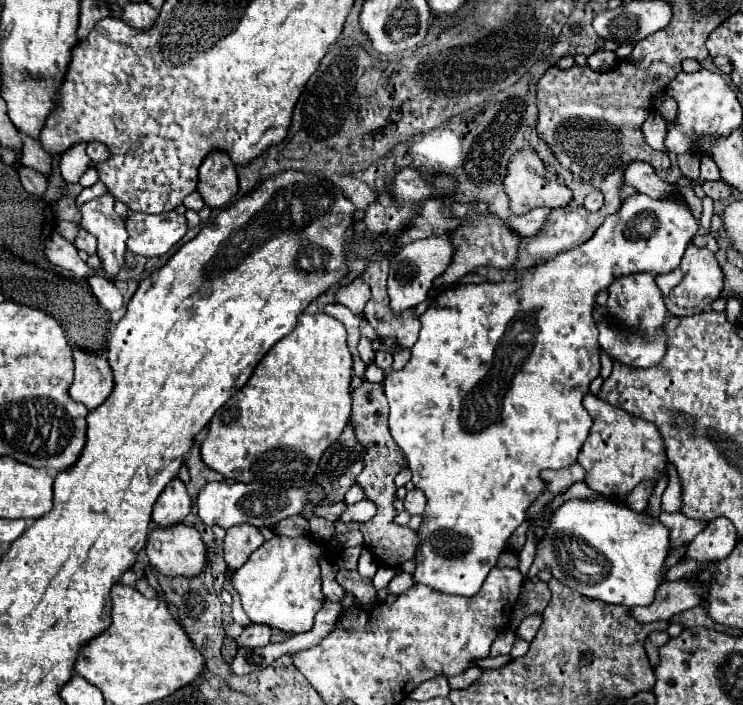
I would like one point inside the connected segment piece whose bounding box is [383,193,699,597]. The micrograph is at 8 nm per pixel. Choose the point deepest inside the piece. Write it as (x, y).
(493, 393)

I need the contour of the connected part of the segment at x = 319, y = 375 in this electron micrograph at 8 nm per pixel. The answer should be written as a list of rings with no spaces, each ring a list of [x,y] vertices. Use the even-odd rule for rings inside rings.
[[[303,313],[297,319],[295,331],[291,331],[291,335],[283,337],[275,347],[271,347],[271,351],[255,367],[247,385],[241,387],[209,421],[209,437],[201,443],[201,457],[203,457],[205,465],[211,467],[213,471],[221,473],[223,477],[235,479],[239,483],[257,481],[257,483],[265,483],[265,485],[271,485],[271,487],[293,487],[293,485],[309,487],[311,481],[315,481],[315,475],[319,471],[319,459],[321,459],[323,451],[327,451],[327,447],[331,447],[331,443],[335,443],[335,439],[339,439],[343,429],[349,425],[349,417],[351,417],[351,377],[353,377],[353,357],[351,357],[351,351],[347,347],[345,325],[341,321],[329,317],[327,313],[315,313],[315,315]]]

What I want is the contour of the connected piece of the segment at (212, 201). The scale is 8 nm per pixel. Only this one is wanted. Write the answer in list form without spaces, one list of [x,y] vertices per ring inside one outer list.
[[[211,151],[201,167],[199,167],[199,185],[197,191],[201,193],[203,201],[211,209],[225,207],[239,189],[237,183],[237,167],[225,151]]]

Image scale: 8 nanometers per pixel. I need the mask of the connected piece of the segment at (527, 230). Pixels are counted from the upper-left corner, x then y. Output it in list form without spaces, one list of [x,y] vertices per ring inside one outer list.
[[[533,209],[521,217],[509,215],[507,223],[515,233],[529,237],[529,235],[537,235],[543,229],[543,223],[547,221],[547,217],[549,217],[549,209]]]

